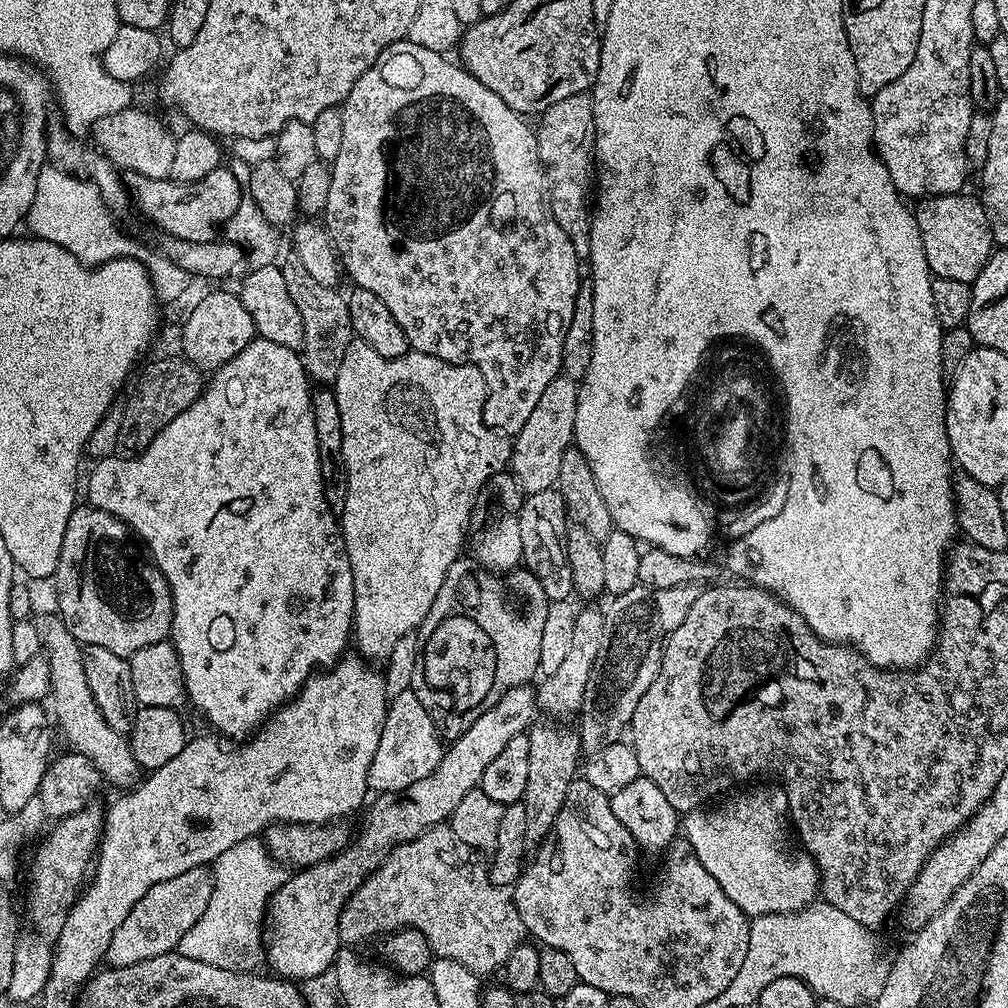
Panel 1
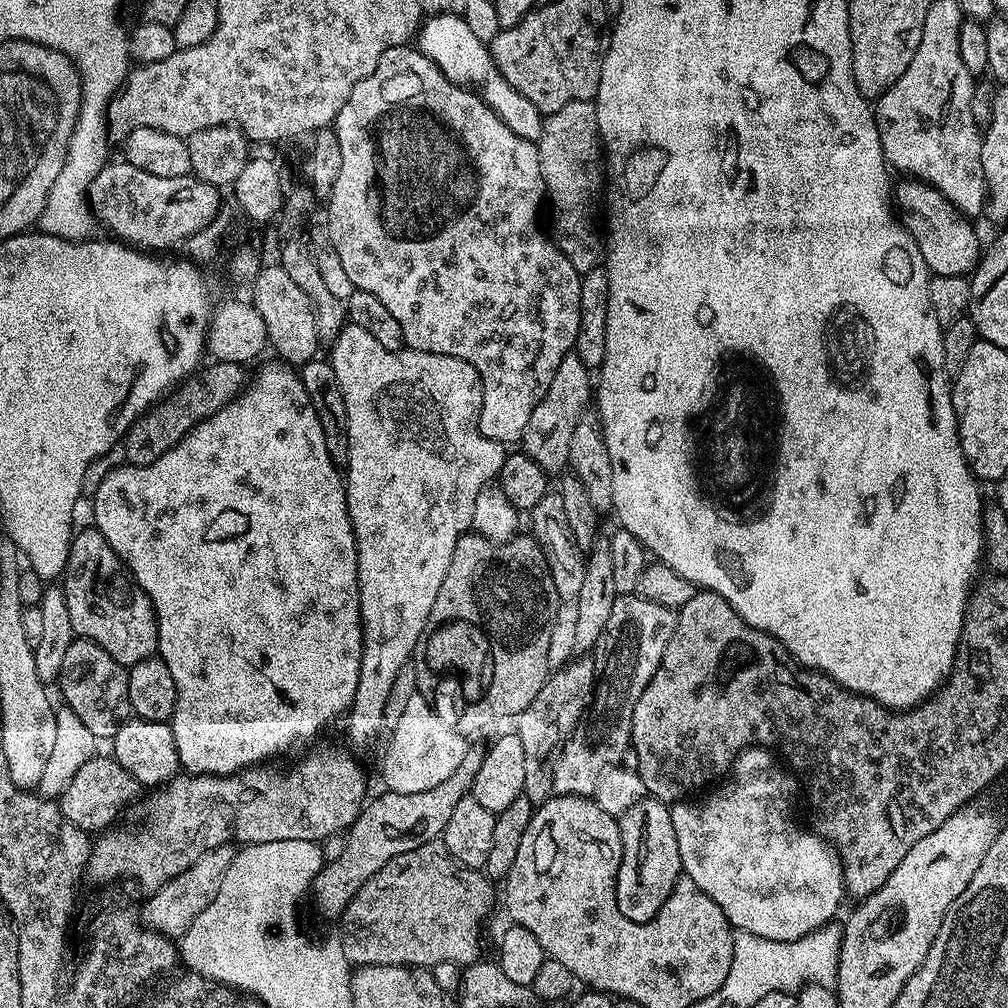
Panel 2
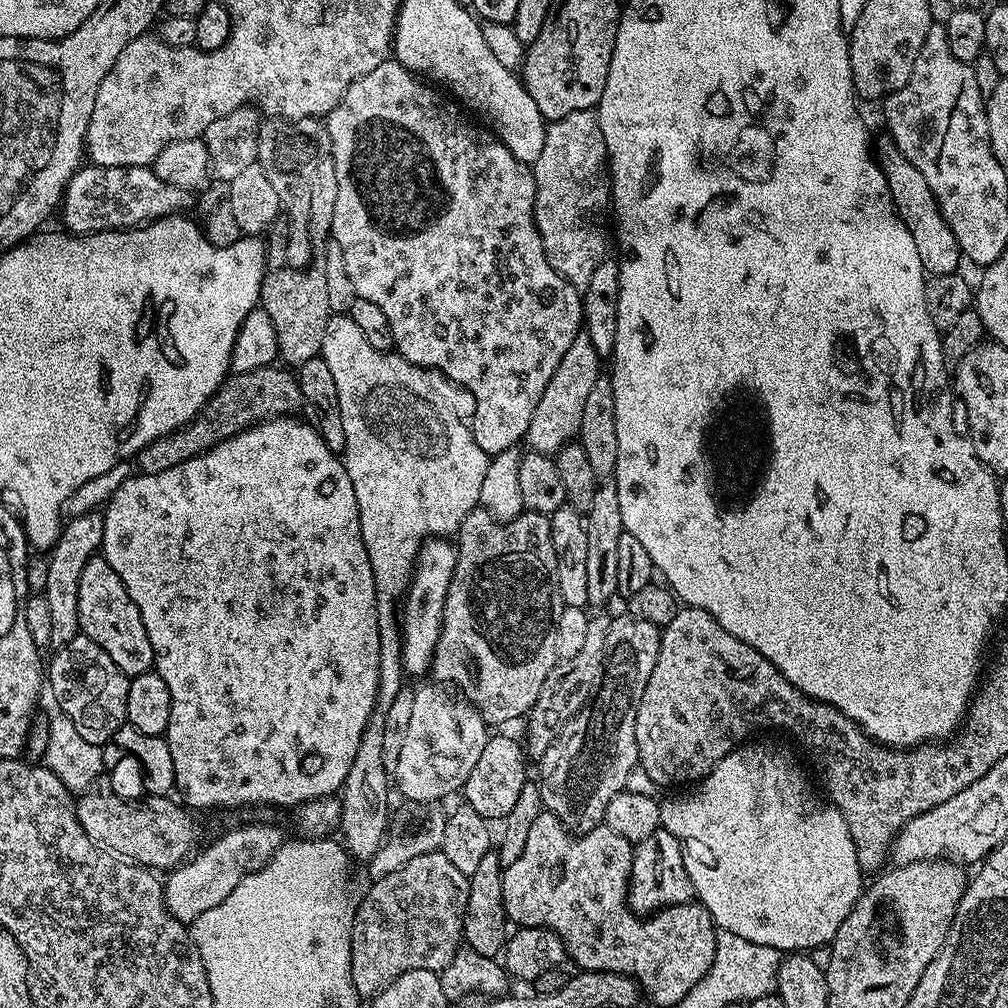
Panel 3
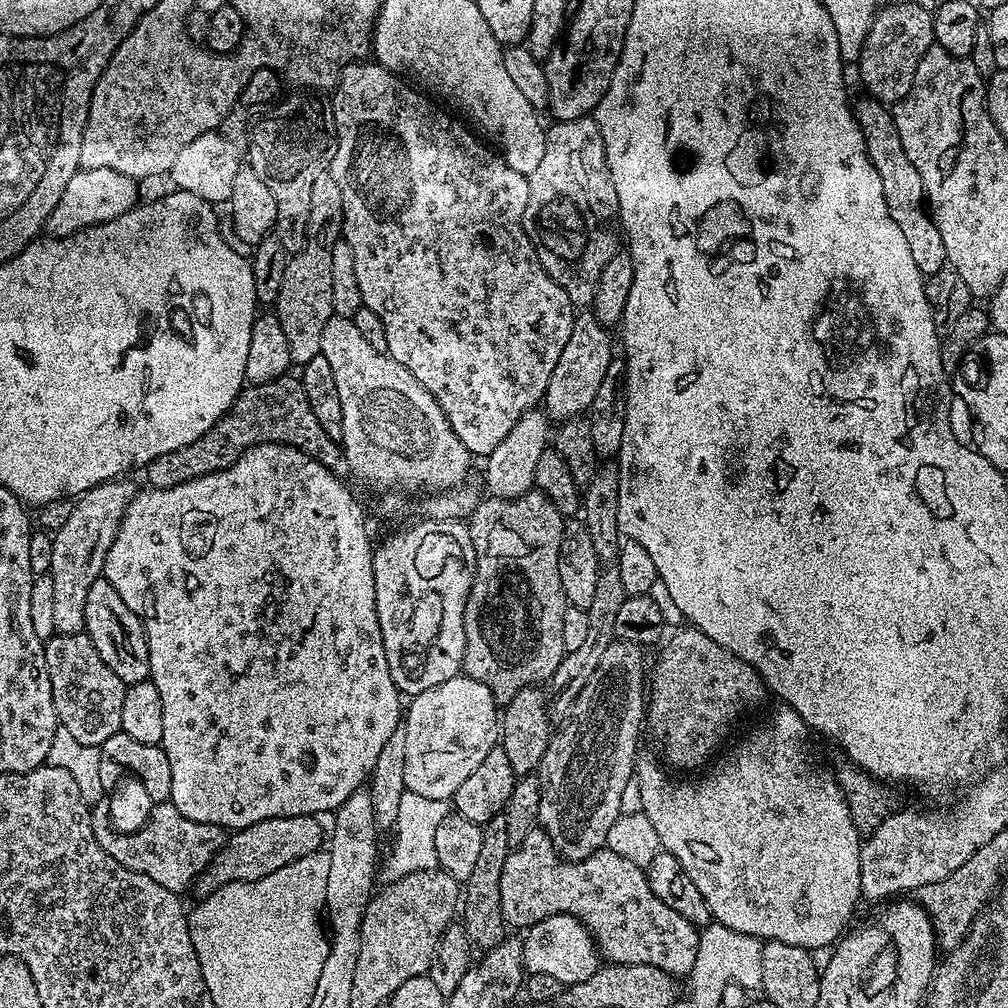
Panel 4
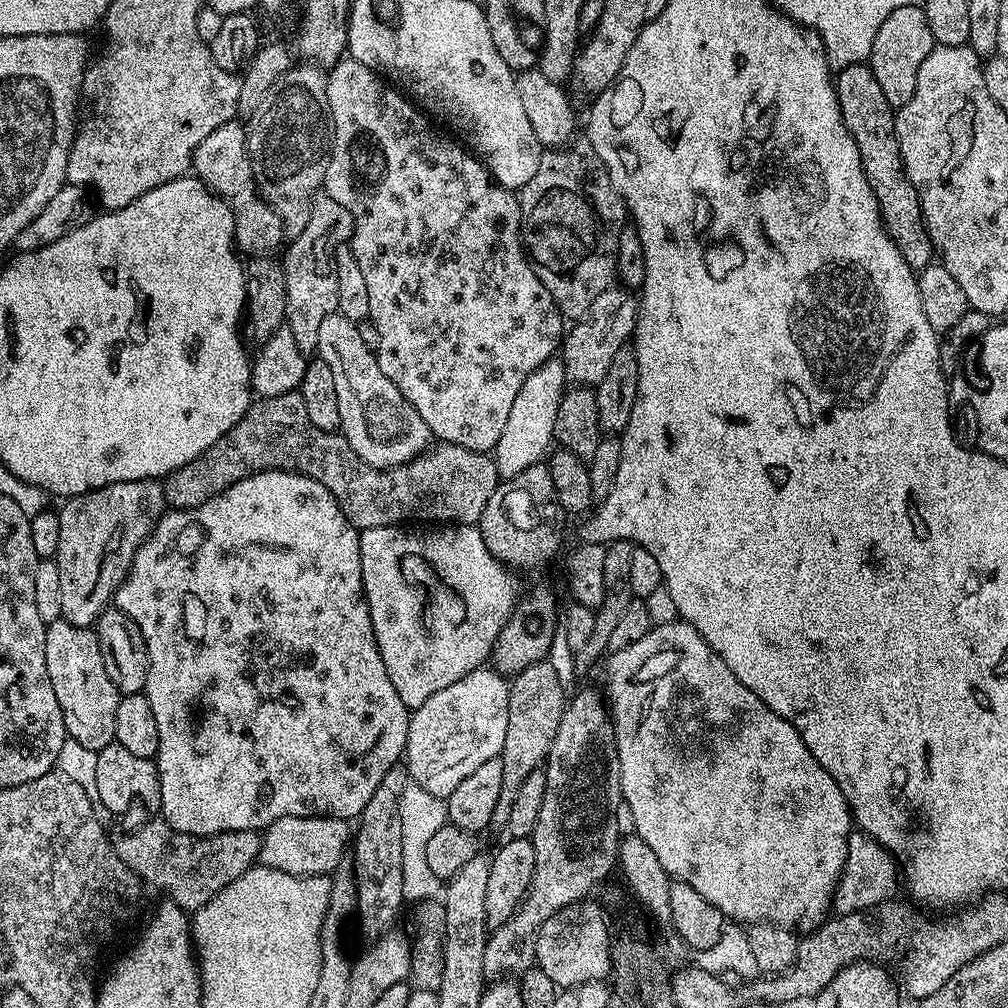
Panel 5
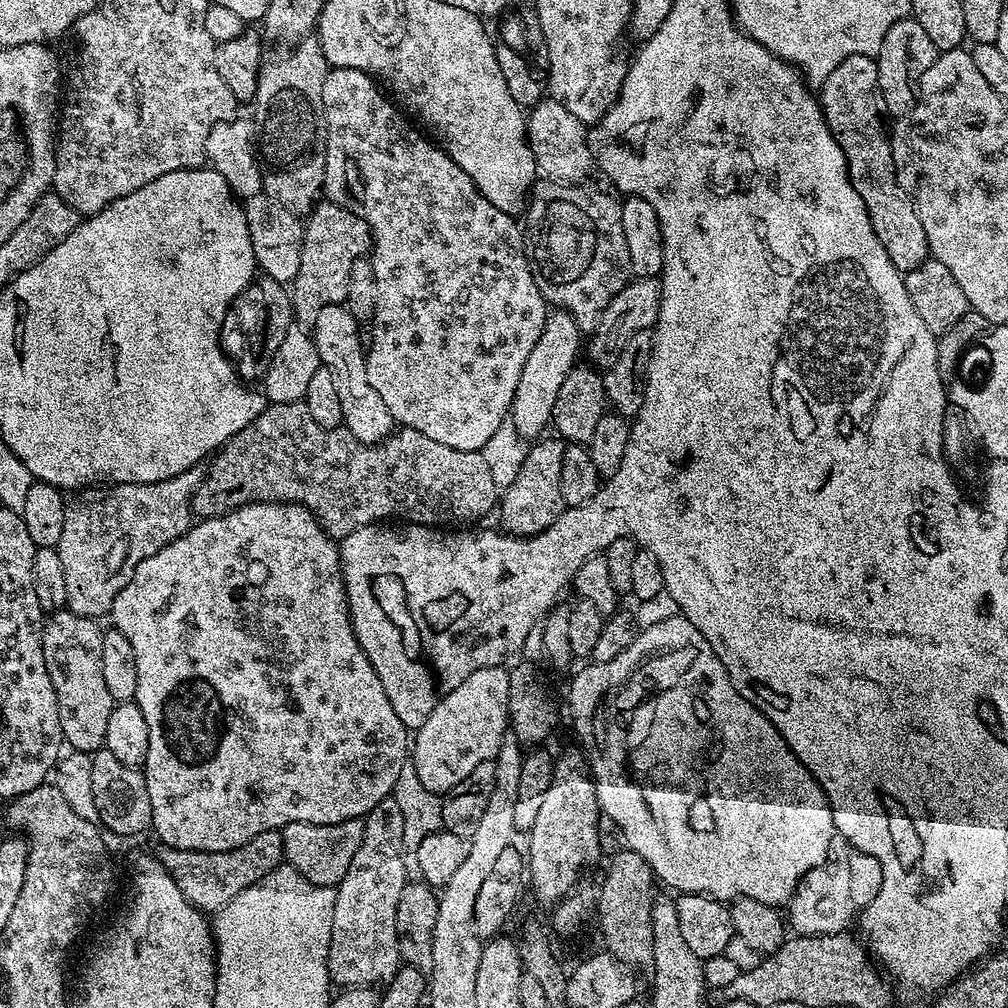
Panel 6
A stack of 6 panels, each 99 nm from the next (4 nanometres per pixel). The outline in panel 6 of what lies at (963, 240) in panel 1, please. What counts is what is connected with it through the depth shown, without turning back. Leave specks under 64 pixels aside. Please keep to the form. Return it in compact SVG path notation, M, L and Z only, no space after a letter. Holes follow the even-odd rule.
M871 56L846 58L846 62L839 64L830 78L826 78L819 89L818 99L824 109L824 121L848 159L848 176L852 179L854 190L858 190L870 214L874 234L878 234L878 242L886 246L890 262L894 262L901 274L922 266L922 262L930 256L926 230L922 230L912 199L896 180L890 128L887 123L884 125L886 102L882 98L882 86L878 86L875 59Z

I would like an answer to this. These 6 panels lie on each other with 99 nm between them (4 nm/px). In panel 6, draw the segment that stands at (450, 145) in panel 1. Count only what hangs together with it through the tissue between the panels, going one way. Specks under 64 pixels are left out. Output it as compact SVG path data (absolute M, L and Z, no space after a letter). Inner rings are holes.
M329 67L326 82L322 82L320 107L322 124L326 129L326 135L322 140L323 191L327 199L358 214L358 218L366 222L372 235L370 259L374 270L374 286L378 290L378 302L374 306L374 314L370 321L373 342L364 358L366 378L370 386L374 386L374 394L378 394L378 398L386 402L386 410L390 410L397 425L418 430L426 434L426 438L434 438L434 442L454 446L454 450L481 451L486 442L490 442L494 430L498 430L498 426L502 426L509 419L514 402L514 390L518 390L518 378L522 378L522 366L526 366L530 350L534 350L538 338L542 338L542 330L546 326L546 318L550 311L548 301L534 282L534 274L530 274L528 259L524 256L521 225L517 217L498 210L494 202L486 202L478 186L474 186L470 174L466 174L466 170L462 170L462 166L458 166L458 162L454 162L454 158L444 153L443 148L429 139L419 127L412 128L413 121L389 99L384 88L362 70Z

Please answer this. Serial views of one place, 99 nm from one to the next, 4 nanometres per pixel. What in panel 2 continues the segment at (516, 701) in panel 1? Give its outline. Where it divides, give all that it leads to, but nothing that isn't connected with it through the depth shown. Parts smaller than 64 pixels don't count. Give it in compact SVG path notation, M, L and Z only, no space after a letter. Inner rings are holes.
M469 750L462 758L462 766L458 766L458 770L454 770L454 774L434 790L426 790L422 794L398 794L384 790L377 800L369 799L358 819L347 829L344 853L337 860L329 859L324 871L316 878L314 897L317 910L324 916L343 917L348 904L371 876L383 872L386 865L402 854L439 841L446 822L450 822L454 806L458 806L460 799L471 789L481 759L479 751Z

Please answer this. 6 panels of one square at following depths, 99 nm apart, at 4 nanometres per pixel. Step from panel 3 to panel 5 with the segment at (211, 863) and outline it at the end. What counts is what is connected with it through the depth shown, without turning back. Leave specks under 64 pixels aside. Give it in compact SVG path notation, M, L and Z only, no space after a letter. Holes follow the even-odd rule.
M283 816L263 829L259 863L291 876L328 876L350 848L349 821L333 816Z

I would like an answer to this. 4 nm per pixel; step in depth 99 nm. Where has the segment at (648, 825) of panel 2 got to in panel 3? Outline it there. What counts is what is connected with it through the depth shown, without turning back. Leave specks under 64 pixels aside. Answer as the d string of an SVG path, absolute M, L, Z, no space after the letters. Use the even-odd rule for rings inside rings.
M657 828L653 836L639 841L632 853L632 873L628 879L628 907L637 914L655 914L662 908L673 908L675 904L687 904L693 899L690 874L686 874L686 866L682 858L680 841L664 828Z

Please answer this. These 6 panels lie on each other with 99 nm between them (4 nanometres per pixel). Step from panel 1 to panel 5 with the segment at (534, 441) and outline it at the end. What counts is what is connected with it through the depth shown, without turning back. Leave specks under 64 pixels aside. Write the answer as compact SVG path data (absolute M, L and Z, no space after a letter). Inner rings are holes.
M623 286L602 290L602 294L598 294L598 298L594 298L588 308L587 317L573 323L562 341L565 381L576 386L600 384L602 378L606 378L606 370L610 370L610 361L614 359L614 354L618 354L618 350L622 350L631 341L636 330L639 309L640 301L635 291Z

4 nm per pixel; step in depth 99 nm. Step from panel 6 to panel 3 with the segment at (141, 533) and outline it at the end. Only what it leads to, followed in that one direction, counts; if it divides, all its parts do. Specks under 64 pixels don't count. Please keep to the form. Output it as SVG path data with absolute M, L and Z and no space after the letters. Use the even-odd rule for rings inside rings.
M99 511L83 512L71 517L61 527L60 536L47 557L46 586L42 595L50 606L50 623L52 624L50 638L53 649L61 648L76 636L81 635L78 618L78 578L82 578L82 569L86 567L86 562L90 562L90 558L97 555L102 548L103 515Z

